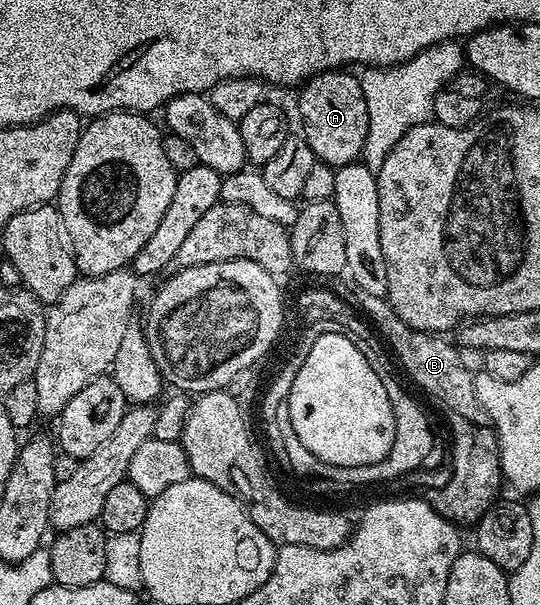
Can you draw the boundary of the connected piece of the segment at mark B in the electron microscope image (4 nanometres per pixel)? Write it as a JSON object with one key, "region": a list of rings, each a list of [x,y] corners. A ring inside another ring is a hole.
{"region":[[[359,291],[355,296],[357,301],[355,301],[355,304],[358,306],[359,312],[371,322],[379,336],[381,333],[388,340],[388,345],[396,352],[396,357],[400,360],[401,367],[408,372],[409,379],[422,392],[429,393],[438,404],[445,405],[449,414],[460,415],[463,419],[468,419],[470,423],[489,424],[488,416],[482,407],[482,403],[478,403],[473,370],[470,371],[464,366],[464,361],[460,358],[461,350],[451,340],[445,339],[440,335],[422,333],[419,329],[410,328],[392,310],[387,297],[370,295],[367,291]]]}

